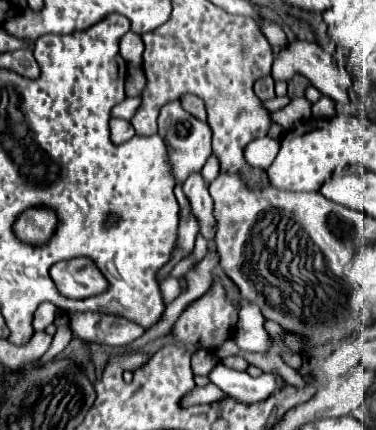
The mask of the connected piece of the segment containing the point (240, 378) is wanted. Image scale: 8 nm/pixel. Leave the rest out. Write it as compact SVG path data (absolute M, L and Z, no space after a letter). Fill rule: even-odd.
M218 364L210 376L212 384L216 384L222 392L236 398L244 404L256 404L266 398L270 398L276 390L276 378L272 374L262 374L258 378L252 378L248 372L238 372L232 368L226 368L224 364Z

